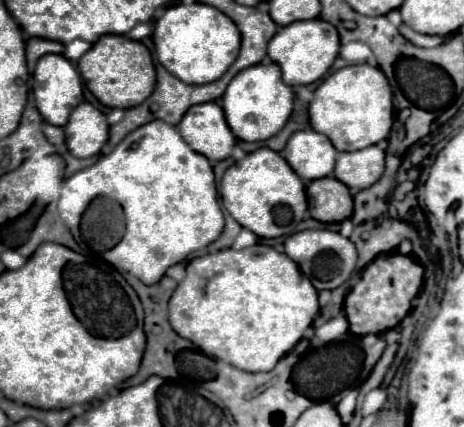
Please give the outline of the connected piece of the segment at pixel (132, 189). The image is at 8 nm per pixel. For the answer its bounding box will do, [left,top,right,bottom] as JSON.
[57,120,225,286]

